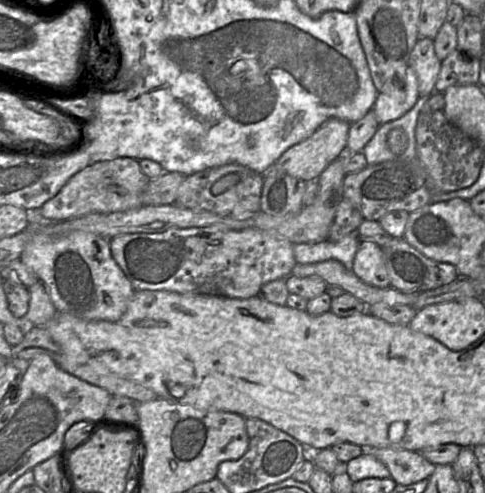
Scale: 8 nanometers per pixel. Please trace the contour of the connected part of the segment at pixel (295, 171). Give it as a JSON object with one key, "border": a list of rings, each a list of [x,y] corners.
{"border":[[[330,118],[324,122],[310,137],[287,149],[273,164],[286,174],[302,181],[316,181],[325,168],[336,158],[347,152],[347,140],[351,123]]]}

